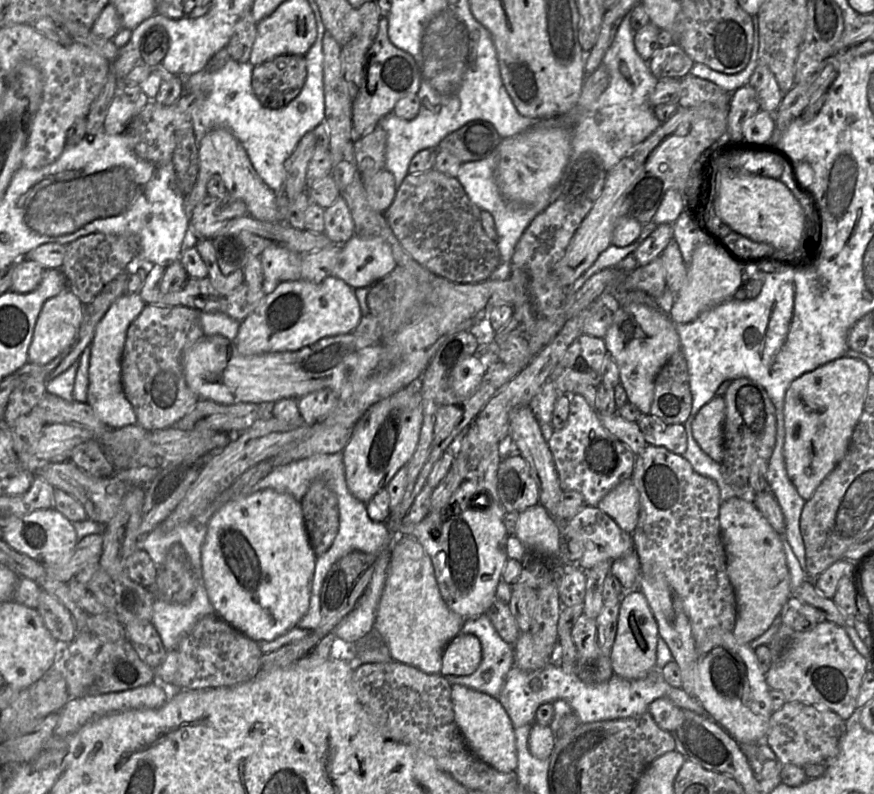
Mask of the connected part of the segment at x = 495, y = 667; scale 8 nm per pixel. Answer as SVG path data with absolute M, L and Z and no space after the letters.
M482 614L476 618L468 619L460 633L473 634L481 642L482 659L474 673L468 676L444 676L451 684L458 684L470 689L479 691L497 699L504 684L506 677L514 666L514 647L506 643L493 627L487 614Z

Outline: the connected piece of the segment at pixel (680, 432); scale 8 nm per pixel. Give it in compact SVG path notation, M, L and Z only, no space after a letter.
M642 414L637 421L647 445L660 446L683 455L687 449L687 432L684 424L668 424L660 418Z

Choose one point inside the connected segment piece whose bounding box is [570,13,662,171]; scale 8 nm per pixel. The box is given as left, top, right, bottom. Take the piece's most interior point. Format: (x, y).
(622, 118)

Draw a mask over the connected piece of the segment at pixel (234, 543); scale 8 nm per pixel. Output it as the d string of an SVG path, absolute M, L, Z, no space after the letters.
M267 488L253 494L239 496L226 502L209 520L202 546L202 572L210 602L219 617L256 642L272 641L296 627L306 614L311 596L311 583L315 571L316 554L312 548L302 512L301 502L288 493Z

